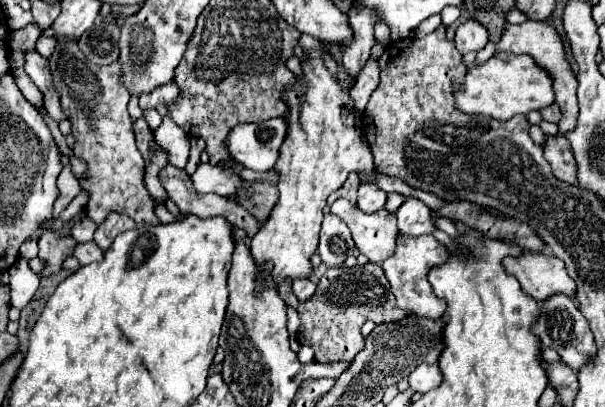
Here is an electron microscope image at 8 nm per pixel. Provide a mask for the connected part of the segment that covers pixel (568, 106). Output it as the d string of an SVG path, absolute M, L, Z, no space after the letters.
M527 20L519 26L507 24L501 42L489 42L484 49L477 53L474 63L470 66L485 63L495 52L515 52L515 54L529 54L533 56L535 64L539 64L539 68L543 68L545 72L549 72L549 76L553 78L553 90L555 90L555 102L561 106L563 110L563 118L559 120L559 134L565 134L569 130L575 128L575 120L577 120L577 76L571 70L571 64L567 60L565 54L565 44L561 34L557 32L557 28L551 22L537 22L537 20Z

